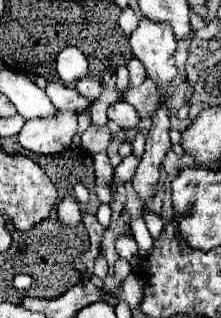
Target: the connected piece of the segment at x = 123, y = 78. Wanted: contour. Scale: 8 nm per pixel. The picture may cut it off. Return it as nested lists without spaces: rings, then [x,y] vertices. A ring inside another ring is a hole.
[[[121,66],[119,70],[117,70],[117,90],[119,90],[119,94],[121,94],[121,98],[125,96],[125,92],[129,90],[129,72],[127,72],[127,68],[125,66]]]

